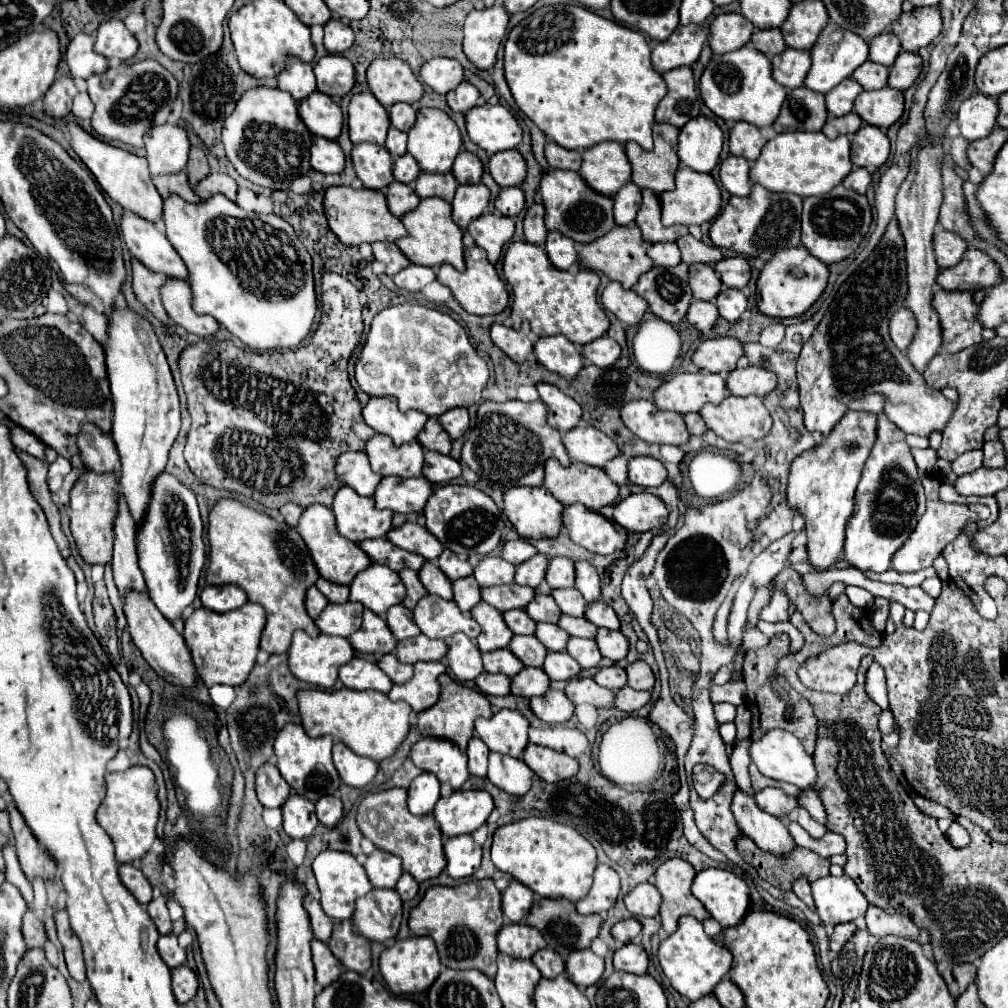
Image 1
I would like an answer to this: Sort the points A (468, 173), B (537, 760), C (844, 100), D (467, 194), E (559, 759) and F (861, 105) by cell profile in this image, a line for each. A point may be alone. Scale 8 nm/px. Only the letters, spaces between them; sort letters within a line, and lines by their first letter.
A
B E
C
D
F

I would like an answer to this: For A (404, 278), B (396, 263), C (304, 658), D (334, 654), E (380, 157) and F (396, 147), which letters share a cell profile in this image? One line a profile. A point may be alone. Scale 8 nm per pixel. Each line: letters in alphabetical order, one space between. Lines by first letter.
A
B
C D
E
F

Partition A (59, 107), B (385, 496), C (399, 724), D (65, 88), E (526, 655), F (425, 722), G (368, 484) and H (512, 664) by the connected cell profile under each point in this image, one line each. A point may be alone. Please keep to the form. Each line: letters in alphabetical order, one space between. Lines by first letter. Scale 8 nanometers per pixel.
A D
B
C
E
F
G
H

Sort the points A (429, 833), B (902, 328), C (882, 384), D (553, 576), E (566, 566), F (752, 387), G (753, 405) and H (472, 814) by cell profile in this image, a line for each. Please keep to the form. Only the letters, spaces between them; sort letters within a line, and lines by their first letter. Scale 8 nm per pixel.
A
B
C
D E
F
G
H

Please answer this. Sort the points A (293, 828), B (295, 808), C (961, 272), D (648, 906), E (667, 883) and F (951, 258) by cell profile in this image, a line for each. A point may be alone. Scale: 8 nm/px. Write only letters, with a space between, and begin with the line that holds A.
A B
C
D
E
F

